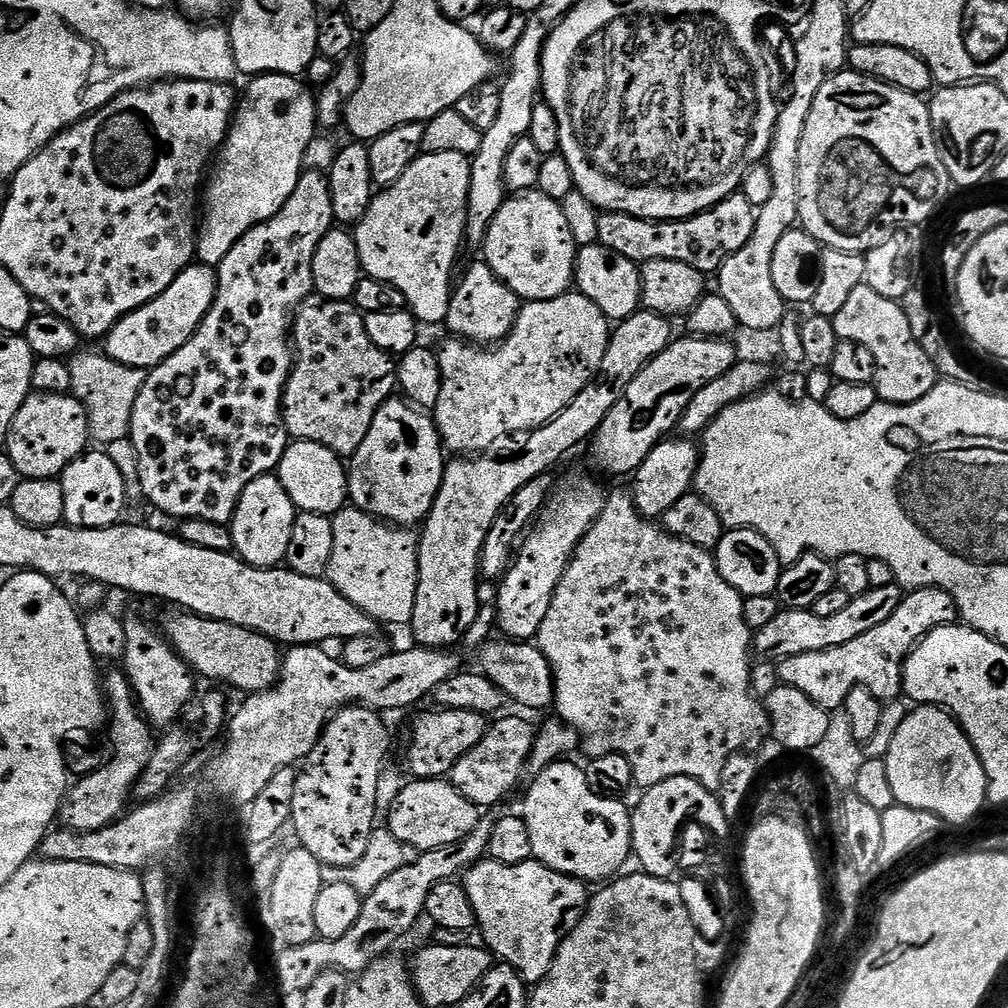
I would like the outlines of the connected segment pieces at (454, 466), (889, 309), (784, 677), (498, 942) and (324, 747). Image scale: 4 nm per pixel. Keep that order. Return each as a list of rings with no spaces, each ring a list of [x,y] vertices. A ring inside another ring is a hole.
[[[641,310],[619,321],[611,329],[602,366],[594,378],[550,422],[527,433],[524,449],[509,460],[495,460],[492,454],[476,454],[471,458],[452,458],[445,463],[442,486],[432,503],[428,519],[418,536],[418,590],[410,631],[421,648],[451,649],[459,645],[466,630],[478,618],[480,597],[480,559],[486,546],[486,534],[498,514],[535,476],[547,476],[563,456],[568,456],[579,444],[587,445],[606,422],[606,414],[614,410],[618,398],[626,394],[626,386],[674,339],[673,321],[657,312]]]
[[[866,282],[858,285],[843,304],[842,310],[832,317],[832,325],[840,341],[858,342],[867,346],[876,359],[876,395],[885,404],[909,404],[918,402],[934,390],[938,373],[934,362],[926,354],[923,343],[914,338],[910,321],[904,313],[904,305],[899,300],[882,298]]]
[[[913,588],[904,600],[882,622],[859,638],[842,646],[830,646],[830,650],[818,650],[814,654],[785,656],[779,661],[780,683],[789,684],[818,706],[829,710],[843,709],[850,690],[865,688],[881,702],[901,699],[904,682],[904,663],[923,636],[929,636],[936,628],[957,623],[960,611],[950,594],[941,588]]]
[[[485,858],[463,873],[462,883],[470,898],[470,906],[474,906],[478,933],[480,932],[481,936],[479,939],[497,961],[515,968],[528,986],[535,986],[542,978],[546,978],[556,957],[558,946],[570,934],[570,930],[578,926],[590,899],[589,885],[585,881],[548,868],[535,858],[517,864],[503,864]]]
[[[343,708],[329,720],[314,750],[310,750],[297,771],[290,828],[300,839],[297,840],[299,847],[310,850],[321,866],[349,868],[362,858],[362,854],[366,854],[366,846],[378,824],[376,799],[380,796],[380,775],[384,772],[384,759],[388,756],[388,728],[384,720],[385,717],[374,708]]]

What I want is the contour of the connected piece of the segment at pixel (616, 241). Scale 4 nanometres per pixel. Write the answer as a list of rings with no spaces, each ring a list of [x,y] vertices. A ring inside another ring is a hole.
[[[738,191],[705,212],[684,220],[643,220],[621,212],[605,212],[598,222],[598,242],[639,265],[654,258],[670,258],[673,262],[686,262],[686,266],[694,266],[699,272],[716,274],[730,254],[750,242],[757,211],[750,198]]]

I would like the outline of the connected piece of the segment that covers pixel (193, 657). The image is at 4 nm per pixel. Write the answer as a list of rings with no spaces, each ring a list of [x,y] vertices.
[[[176,610],[173,613],[173,616],[168,616],[164,620],[163,635],[168,643],[176,649],[177,654],[183,660],[187,660],[189,667],[201,677],[204,675],[208,680],[225,680],[226,683],[241,688],[244,694],[265,692],[280,679],[282,652],[276,641],[269,640],[261,632],[252,632],[248,628],[234,626],[230,622],[211,620],[205,616],[193,616],[192,613],[183,610]]]

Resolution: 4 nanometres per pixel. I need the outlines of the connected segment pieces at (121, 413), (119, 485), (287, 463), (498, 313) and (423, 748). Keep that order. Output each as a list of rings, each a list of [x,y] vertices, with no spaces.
[[[80,350],[67,361],[72,383],[71,395],[86,406],[90,422],[90,437],[97,445],[116,444],[119,440],[127,441],[132,431],[134,402],[144,385],[145,369],[131,368],[119,364],[111,357],[99,352]]]
[[[89,450],[79,456],[59,477],[62,494],[66,497],[64,524],[70,528],[109,528],[124,512],[124,476],[107,456],[107,451]]]
[[[292,440],[280,459],[278,475],[300,512],[333,517],[349,503],[348,468],[334,450],[309,440]]]
[[[486,263],[472,264],[464,277],[459,277],[452,293],[450,310],[446,328],[456,338],[463,338],[475,342],[480,346],[492,346],[510,334],[522,307],[520,297],[510,290],[494,274],[494,270]]]
[[[446,708],[428,712],[412,728],[412,741],[408,744],[408,768],[413,773],[413,777],[421,780],[433,778],[444,778],[452,771],[452,767],[482,738],[488,733],[490,720],[485,713],[475,712],[467,708],[458,710],[457,708]]]

